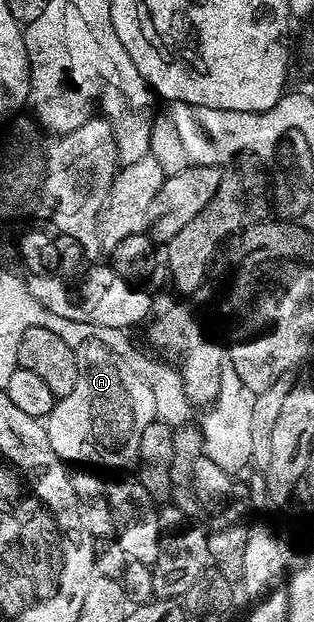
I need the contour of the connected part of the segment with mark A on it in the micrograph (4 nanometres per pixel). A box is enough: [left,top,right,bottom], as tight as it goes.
[43,340,156,469]

